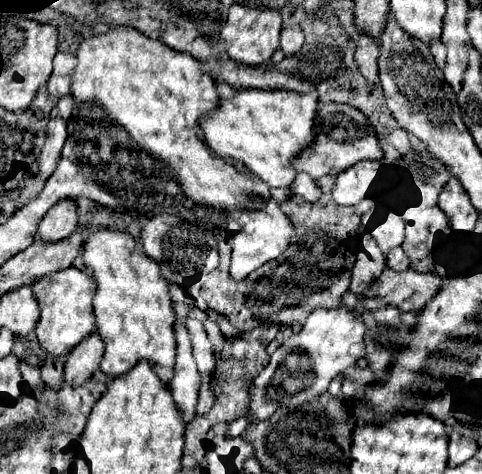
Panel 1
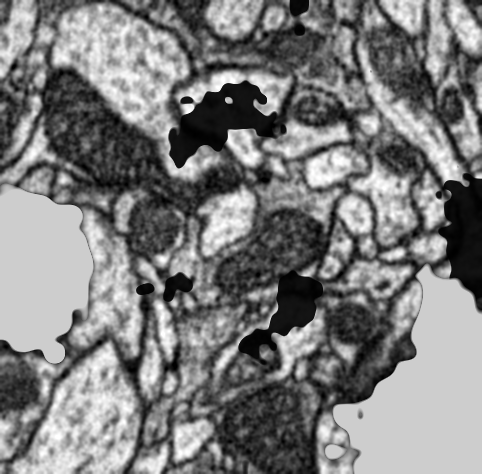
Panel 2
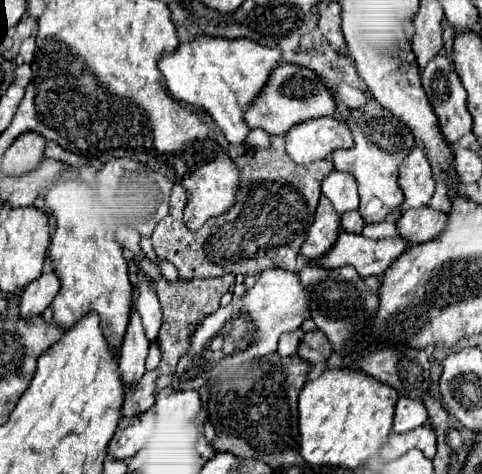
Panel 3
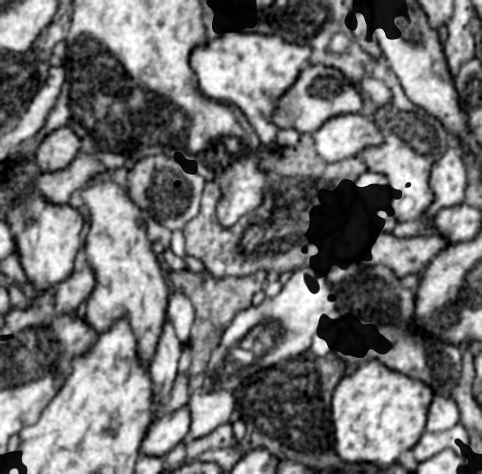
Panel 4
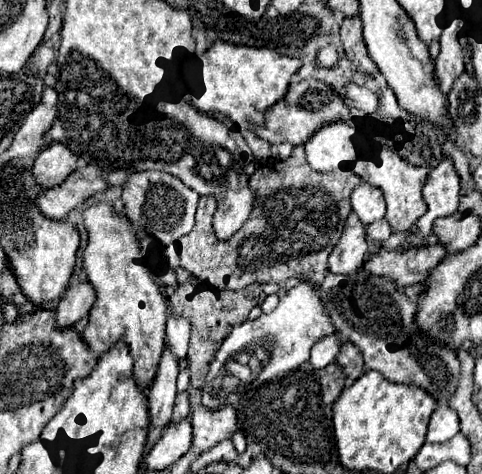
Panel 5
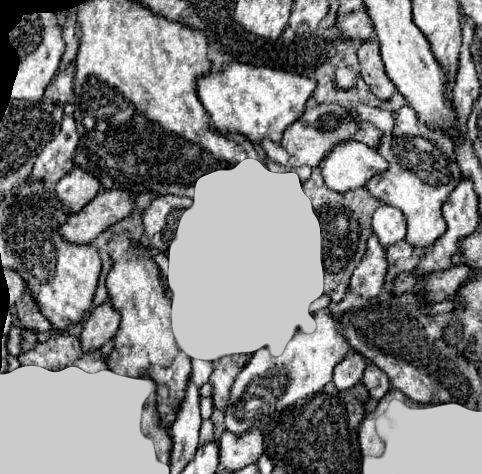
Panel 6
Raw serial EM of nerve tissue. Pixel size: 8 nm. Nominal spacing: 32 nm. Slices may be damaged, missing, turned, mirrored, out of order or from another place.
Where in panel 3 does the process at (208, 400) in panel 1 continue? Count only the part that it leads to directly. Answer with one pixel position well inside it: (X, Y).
(154, 358)

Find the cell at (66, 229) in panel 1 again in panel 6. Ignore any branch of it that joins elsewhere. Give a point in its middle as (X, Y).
(78, 188)

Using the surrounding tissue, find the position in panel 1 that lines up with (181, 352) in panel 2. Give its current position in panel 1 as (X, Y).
(216, 374)

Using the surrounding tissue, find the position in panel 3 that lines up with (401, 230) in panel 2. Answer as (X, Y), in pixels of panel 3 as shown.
(387, 206)

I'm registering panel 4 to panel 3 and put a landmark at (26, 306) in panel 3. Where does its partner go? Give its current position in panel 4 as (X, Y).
(58, 305)

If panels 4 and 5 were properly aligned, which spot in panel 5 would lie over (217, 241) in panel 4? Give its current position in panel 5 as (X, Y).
(213, 256)

